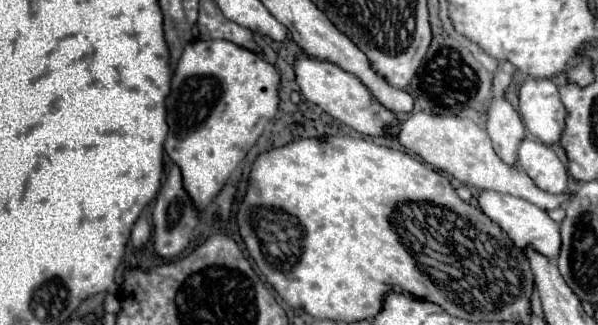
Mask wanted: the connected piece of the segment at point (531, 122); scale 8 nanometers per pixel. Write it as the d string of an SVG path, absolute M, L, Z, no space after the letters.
M529 79L519 89L519 115L527 129L547 145L561 143L565 107L551 79Z

